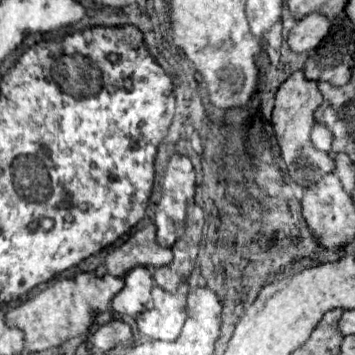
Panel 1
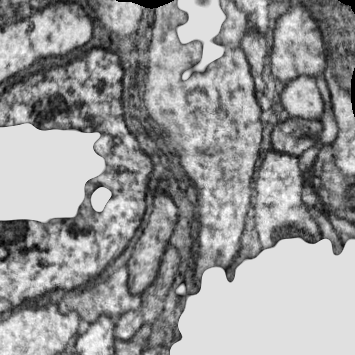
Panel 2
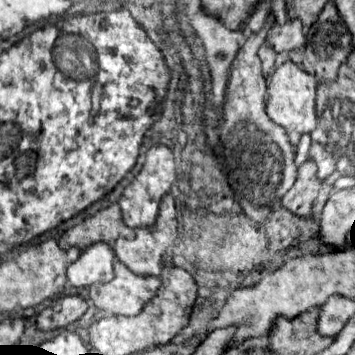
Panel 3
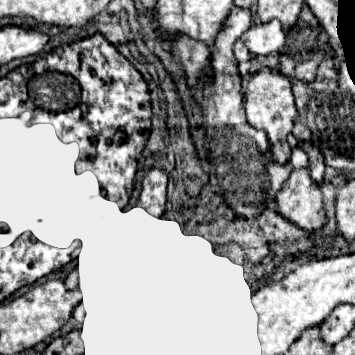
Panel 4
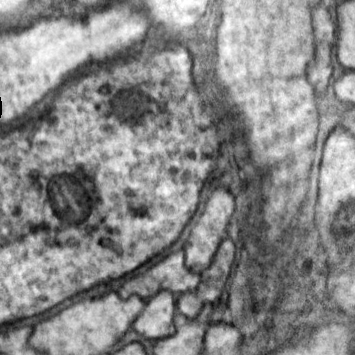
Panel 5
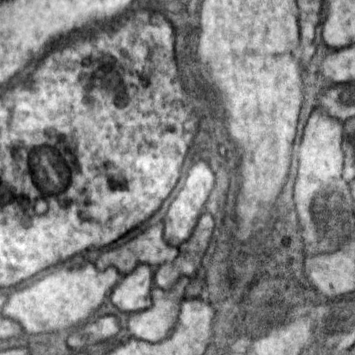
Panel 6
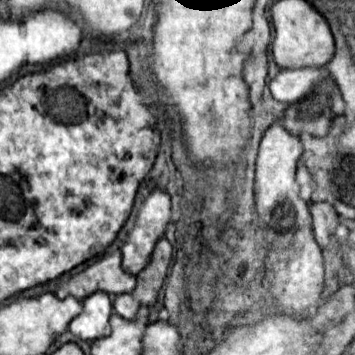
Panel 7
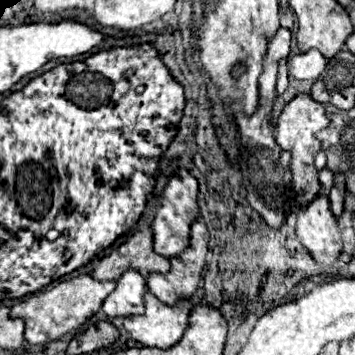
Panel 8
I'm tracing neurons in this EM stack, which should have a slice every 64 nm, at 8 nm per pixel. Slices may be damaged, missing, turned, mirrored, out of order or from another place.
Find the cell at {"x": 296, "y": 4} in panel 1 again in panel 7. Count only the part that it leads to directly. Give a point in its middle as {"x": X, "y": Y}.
{"x": 302, "y": 40}

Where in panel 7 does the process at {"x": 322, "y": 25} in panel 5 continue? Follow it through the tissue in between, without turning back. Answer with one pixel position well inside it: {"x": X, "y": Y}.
{"x": 255, "y": 41}

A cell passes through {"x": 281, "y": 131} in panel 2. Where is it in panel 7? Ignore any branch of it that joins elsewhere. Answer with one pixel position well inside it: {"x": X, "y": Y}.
{"x": 313, "y": 114}

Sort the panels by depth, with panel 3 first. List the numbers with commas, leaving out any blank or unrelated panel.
3, 4, 8, 1, 7, 5, 6, 2

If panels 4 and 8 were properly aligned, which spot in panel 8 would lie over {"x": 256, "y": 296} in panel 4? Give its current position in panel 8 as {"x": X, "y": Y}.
{"x": 282, "y": 312}

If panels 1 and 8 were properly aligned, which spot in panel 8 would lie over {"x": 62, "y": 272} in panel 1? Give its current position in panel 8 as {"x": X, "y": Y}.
{"x": 61, "y": 276}

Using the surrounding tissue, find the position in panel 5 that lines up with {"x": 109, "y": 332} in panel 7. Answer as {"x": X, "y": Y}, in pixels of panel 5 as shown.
{"x": 173, "y": 332}

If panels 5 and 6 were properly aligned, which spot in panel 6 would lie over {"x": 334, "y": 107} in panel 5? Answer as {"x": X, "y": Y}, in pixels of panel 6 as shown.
{"x": 316, "y": 86}

